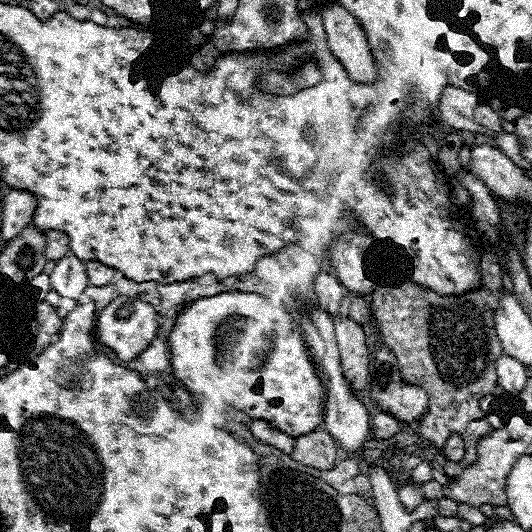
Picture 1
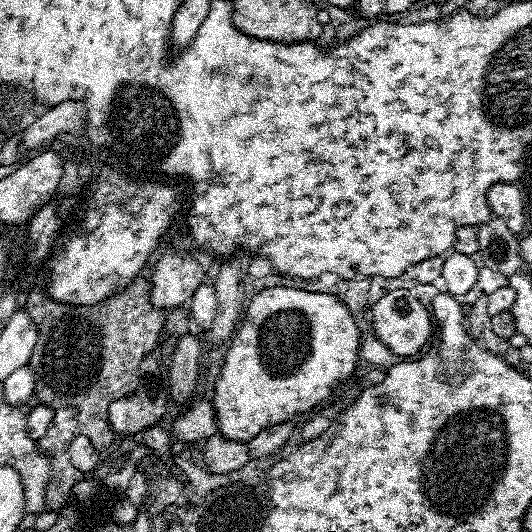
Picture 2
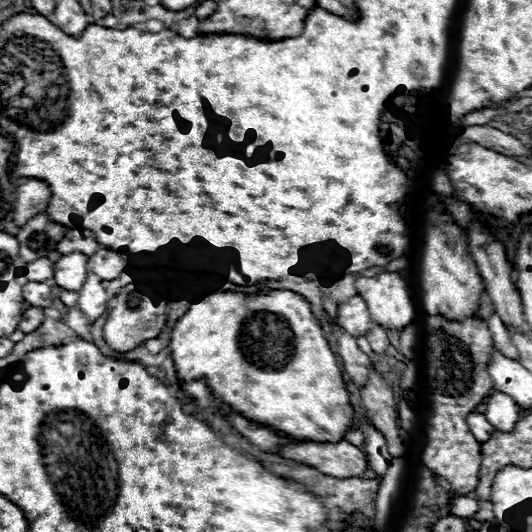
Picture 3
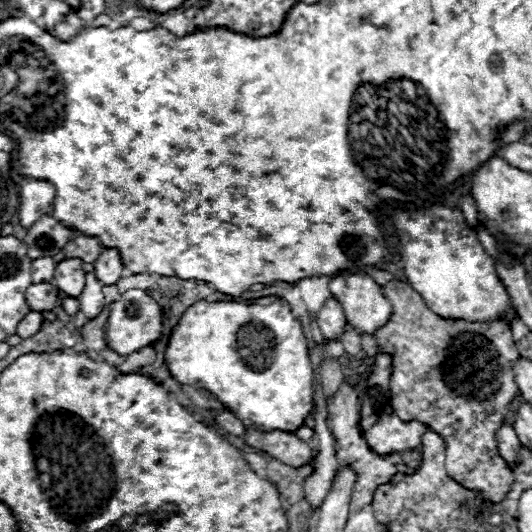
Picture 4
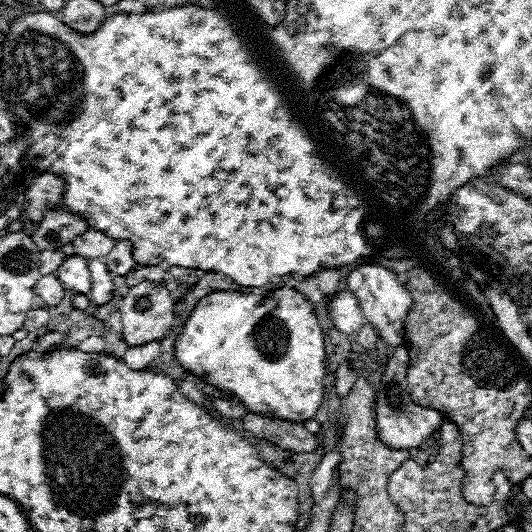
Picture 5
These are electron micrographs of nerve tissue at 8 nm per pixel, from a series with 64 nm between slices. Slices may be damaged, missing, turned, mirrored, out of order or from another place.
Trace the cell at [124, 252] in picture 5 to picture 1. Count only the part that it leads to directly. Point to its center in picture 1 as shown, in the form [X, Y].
[100, 275]

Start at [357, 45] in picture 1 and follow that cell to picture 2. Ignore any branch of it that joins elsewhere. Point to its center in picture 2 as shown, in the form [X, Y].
[193, 10]

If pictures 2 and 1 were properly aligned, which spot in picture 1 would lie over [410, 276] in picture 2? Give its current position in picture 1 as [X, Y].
[118, 282]

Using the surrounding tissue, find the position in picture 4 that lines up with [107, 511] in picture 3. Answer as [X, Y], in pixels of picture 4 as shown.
[99, 508]

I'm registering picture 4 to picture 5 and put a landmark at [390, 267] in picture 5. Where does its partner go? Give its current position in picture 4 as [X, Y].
[370, 282]

